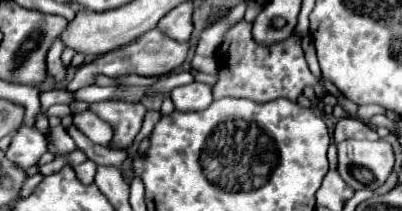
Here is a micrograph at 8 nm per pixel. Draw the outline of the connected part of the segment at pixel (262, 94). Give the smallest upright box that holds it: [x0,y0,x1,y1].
[213,20,319,102]

